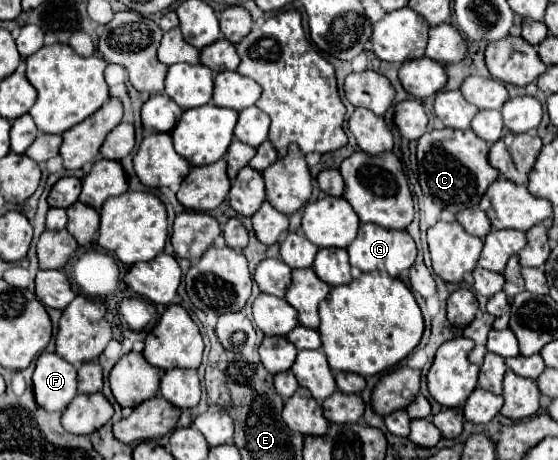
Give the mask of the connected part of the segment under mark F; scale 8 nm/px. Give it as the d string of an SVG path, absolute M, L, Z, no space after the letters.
M42 352L34 370L36 402L50 412L62 412L76 392L76 368L56 352Z

